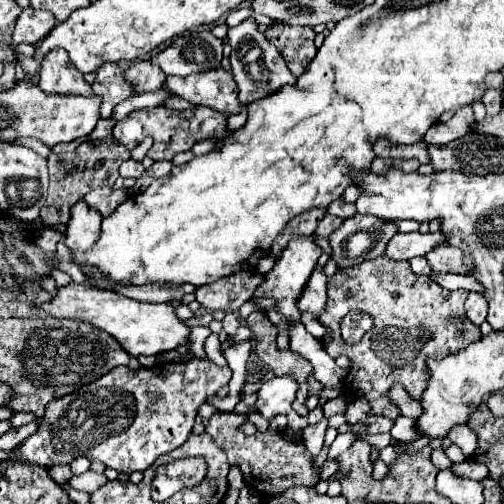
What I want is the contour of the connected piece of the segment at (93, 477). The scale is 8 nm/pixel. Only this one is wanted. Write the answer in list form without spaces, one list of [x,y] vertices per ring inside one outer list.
[[[88,470],[86,474],[82,474],[82,476],[72,476],[70,478],[70,486],[74,488],[74,490],[82,490],[82,492],[88,492],[88,494],[92,494],[94,490],[98,490],[100,486],[104,486],[108,482],[108,478],[104,476],[104,474],[96,474],[96,472],[92,472],[92,470]]]

